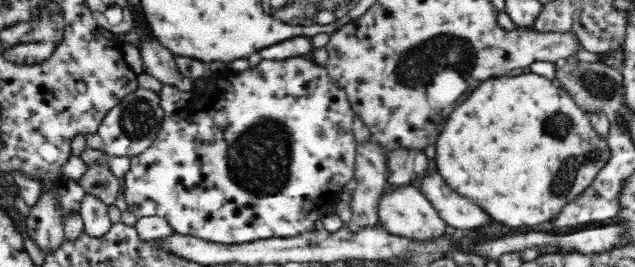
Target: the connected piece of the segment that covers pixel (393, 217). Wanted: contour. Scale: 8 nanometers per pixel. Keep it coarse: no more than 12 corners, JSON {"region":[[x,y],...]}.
{"region":[[387,184],[377,219],[390,234],[427,239],[446,223],[414,184]]}

